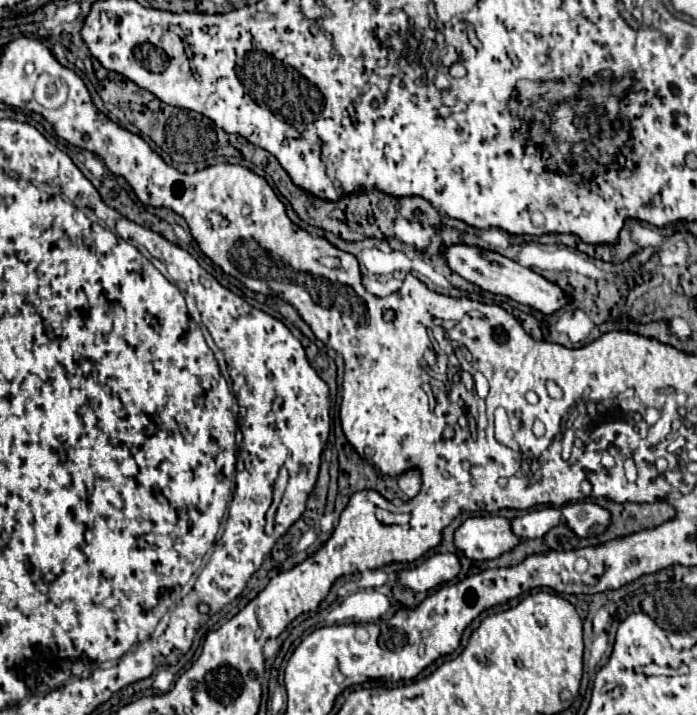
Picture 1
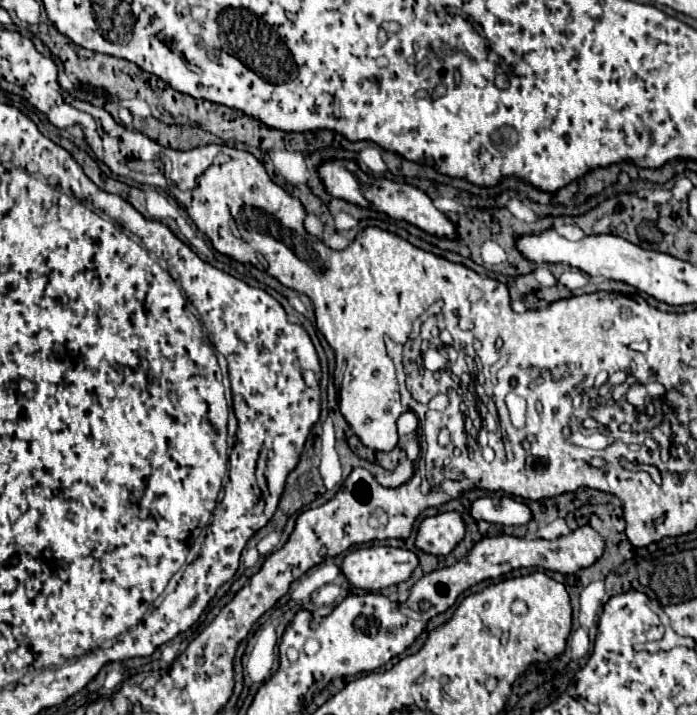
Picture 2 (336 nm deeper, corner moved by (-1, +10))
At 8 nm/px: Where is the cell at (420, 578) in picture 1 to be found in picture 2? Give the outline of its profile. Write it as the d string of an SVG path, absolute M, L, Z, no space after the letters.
M377 545L377 547L361 547L357 551L347 553L341 563L341 571L347 577L349 585L365 591L379 591L383 587L391 587L401 581L407 581L417 565L419 565L419 559L413 551Z

